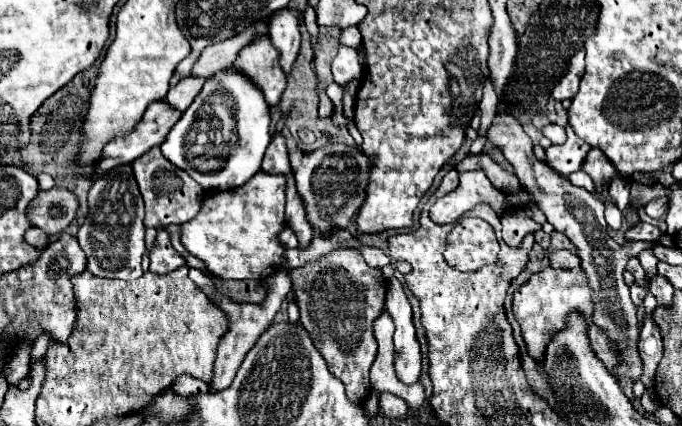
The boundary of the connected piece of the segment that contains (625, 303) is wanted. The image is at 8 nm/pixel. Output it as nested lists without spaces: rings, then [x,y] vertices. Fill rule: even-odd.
[[[499,112],[493,118],[493,124],[487,132],[489,142],[501,150],[501,154],[513,164],[515,174],[523,188],[527,188],[539,210],[547,216],[547,220],[555,226],[557,232],[563,232],[569,236],[569,240],[579,248],[577,256],[581,258],[581,266],[585,268],[589,276],[589,284],[593,288],[593,322],[607,332],[607,336],[621,348],[621,366],[617,368],[617,378],[633,378],[637,380],[641,376],[641,356],[637,350],[639,342],[639,328],[637,328],[637,316],[635,316],[635,304],[629,298],[629,288],[623,282],[623,272],[627,260],[637,257],[641,250],[651,248],[653,242],[649,241],[626,241],[622,245],[617,244],[607,234],[607,224],[603,218],[603,202],[597,200],[593,194],[585,192],[585,188],[577,188],[569,184],[567,178],[559,176],[549,168],[545,162],[539,162],[533,156],[533,144],[531,138],[523,132],[519,120],[513,114]]]

